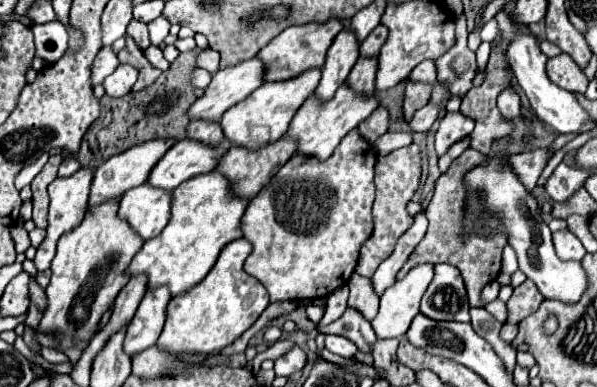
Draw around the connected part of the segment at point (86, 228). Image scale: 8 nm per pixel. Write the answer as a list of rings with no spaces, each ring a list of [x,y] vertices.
[[[107,202],[87,210],[83,222],[57,242],[51,282],[45,288],[47,308],[39,322],[39,332],[51,336],[61,348],[73,348],[79,342],[91,340],[103,312],[107,312],[121,288],[129,282],[125,270],[139,252],[143,240],[139,240],[125,220],[117,218],[117,208],[117,202]]]

